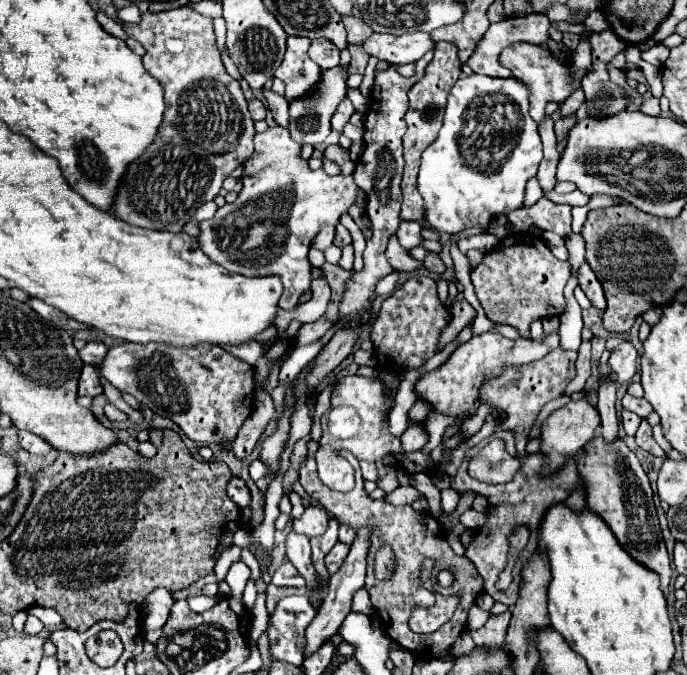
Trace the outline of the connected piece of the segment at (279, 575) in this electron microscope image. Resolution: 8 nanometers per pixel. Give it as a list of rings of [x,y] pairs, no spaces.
[[[292,563],[280,565],[272,575],[272,583],[278,587],[304,587],[304,579],[296,573],[296,567]]]

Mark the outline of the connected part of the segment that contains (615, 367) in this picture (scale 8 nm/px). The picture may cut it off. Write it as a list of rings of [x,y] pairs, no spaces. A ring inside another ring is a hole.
[[[630,341],[620,343],[612,351],[608,363],[610,363],[610,367],[614,371],[614,379],[618,383],[628,383],[632,379],[632,375],[636,373],[636,357],[638,357],[638,353]]]

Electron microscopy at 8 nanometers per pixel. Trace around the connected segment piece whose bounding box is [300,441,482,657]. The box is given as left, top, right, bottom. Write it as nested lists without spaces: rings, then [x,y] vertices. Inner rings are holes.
[[[310,441],[308,443],[308,457],[304,459],[304,463],[300,465],[300,485],[304,487],[304,491],[308,493],[308,497],[312,501],[318,501],[322,503],[322,507],[326,511],[332,511],[332,515],[352,527],[356,533],[358,529],[362,527],[368,527],[370,529],[370,555],[368,555],[368,569],[366,569],[366,583],[364,583],[364,589],[368,591],[370,595],[370,601],[374,605],[374,609],[378,611],[378,615],[382,617],[382,625],[384,625],[384,631],[388,633],[390,639],[394,639],[398,645],[402,645],[404,649],[408,651],[416,651],[416,653],[428,653],[430,657],[438,657],[442,653],[446,653],[452,643],[456,641],[456,637],[466,629],[466,617],[468,617],[468,609],[470,605],[474,603],[476,595],[482,593],[482,577],[476,573],[476,567],[472,565],[472,561],[468,557],[458,557],[452,553],[452,567],[460,567],[460,581],[456,581],[454,589],[452,589],[452,595],[456,595],[460,599],[460,605],[456,607],[456,613],[454,617],[444,623],[436,633],[430,633],[430,635],[414,635],[410,629],[408,629],[408,613],[414,609],[414,607],[430,607],[432,601],[434,601],[434,595],[430,591],[426,591],[420,581],[418,581],[418,571],[420,571],[420,563],[426,559],[422,555],[422,539],[424,539],[424,553],[442,553],[446,555],[446,549],[450,547],[446,537],[444,537],[444,531],[438,523],[438,519],[434,519],[432,515],[426,515],[426,513],[416,513],[410,505],[400,505],[400,507],[394,507],[392,503],[388,503],[386,499],[380,499],[380,501],[374,501],[366,495],[364,491],[364,481],[362,481],[362,475],[360,475],[360,465],[358,465],[358,459],[342,449],[340,455],[344,459],[348,459],[352,463],[352,467],[356,469],[356,487],[348,493],[338,493],[338,491],[332,491],[328,489],[320,479],[318,479],[318,469],[316,469],[316,451],[318,451],[320,443],[316,441]],[[380,545],[392,545],[394,553],[396,553],[396,573],[392,577],[392,581],[376,581],[374,573],[372,573],[372,557],[376,555],[376,549],[380,549]]]

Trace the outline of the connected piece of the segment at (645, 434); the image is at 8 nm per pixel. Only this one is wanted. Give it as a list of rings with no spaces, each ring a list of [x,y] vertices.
[[[642,421],[642,425],[638,427],[636,431],[636,445],[640,449],[644,449],[646,453],[654,455],[654,457],[664,457],[666,453],[658,447],[658,443],[652,439],[652,431],[650,431],[650,425],[646,421]]]

